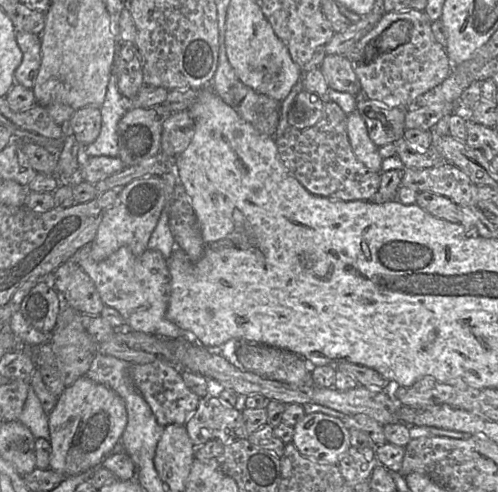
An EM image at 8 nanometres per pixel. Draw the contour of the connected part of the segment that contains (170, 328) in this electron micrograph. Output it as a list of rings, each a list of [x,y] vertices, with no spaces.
[[[88,244],[80,248],[72,259],[91,277],[104,304],[117,309],[130,329],[166,338],[189,338],[190,335],[185,330],[166,316],[171,292],[171,274],[168,260],[162,253],[147,249],[144,253],[136,255],[128,247],[121,247],[106,259],[97,261],[92,257],[91,245]]]

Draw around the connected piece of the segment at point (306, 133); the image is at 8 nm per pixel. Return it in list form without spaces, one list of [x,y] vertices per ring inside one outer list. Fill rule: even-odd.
[[[326,100],[323,116],[314,126],[304,130],[288,126],[280,136],[275,137],[279,156],[289,172],[314,195],[332,200],[372,201],[380,186],[381,173],[370,170],[356,158],[348,139],[347,125],[348,115],[338,104]]]

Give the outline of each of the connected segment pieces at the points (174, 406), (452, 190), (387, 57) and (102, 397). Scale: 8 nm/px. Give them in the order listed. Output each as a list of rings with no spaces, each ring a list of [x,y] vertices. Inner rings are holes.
[[[161,361],[147,364],[134,363],[130,367],[130,374],[135,387],[150,406],[157,422],[163,427],[171,424],[185,425],[195,413],[200,397],[187,387],[180,367]]]
[[[448,162],[425,169],[405,168],[402,185],[418,193],[433,192],[445,196],[460,207],[477,205],[478,186],[466,173]]]
[[[410,9],[383,12],[376,26],[356,42],[346,57],[350,60],[353,70],[360,80],[365,98],[388,108],[407,109],[419,96],[449,77],[453,66],[445,48],[435,39],[431,23],[432,21],[425,11]],[[398,20],[408,20],[412,23],[409,41],[391,52],[380,54],[374,61],[366,63],[364,60],[365,48],[369,44],[375,44],[378,38]]]
[[[86,375],[79,377],[74,383],[65,388],[58,397],[57,404],[48,414],[50,432],[50,469],[73,476],[85,471],[93,471],[100,467],[102,460],[120,441],[127,424],[127,411],[123,399],[105,385],[99,384]]]

